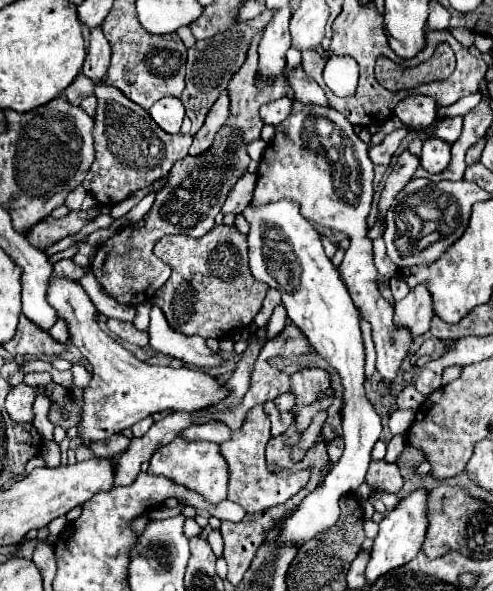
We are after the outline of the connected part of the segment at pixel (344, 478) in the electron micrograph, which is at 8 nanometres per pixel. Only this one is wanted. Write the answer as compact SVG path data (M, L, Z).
M280 200L262 208L248 206L244 212L246 220L250 222L250 268L252 276L260 282L266 282L270 288L280 290L282 302L288 310L288 318L302 328L308 336L314 350L340 374L342 378L342 438L344 438L344 454L342 458L330 468L324 482L318 484L288 516L280 532L270 548L282 548L286 544L302 546L314 536L330 530L340 518L338 500L348 494L350 490L358 488L370 464L370 454L374 444L380 438L382 422L376 414L372 402L366 398L364 390L364 340L360 332L360 314L354 306L348 288L340 280L338 270L332 266L330 258L324 254L322 242L314 226L300 216L300 208L296 202Z

